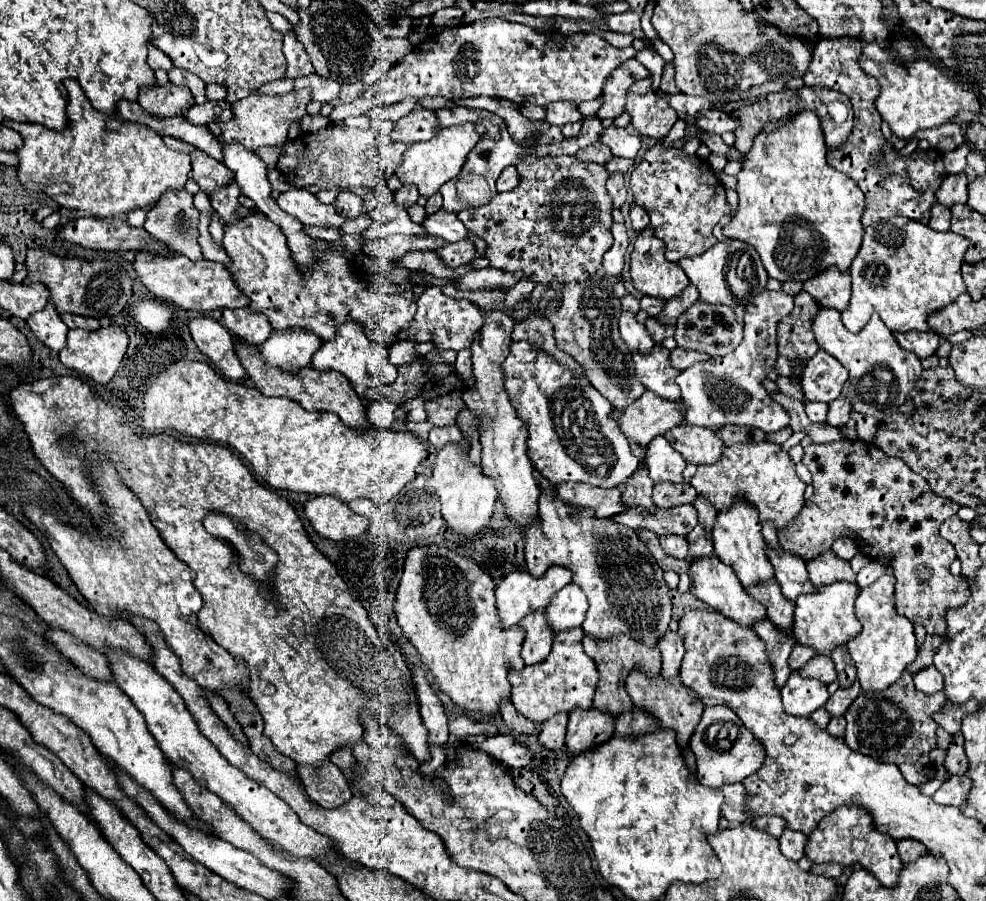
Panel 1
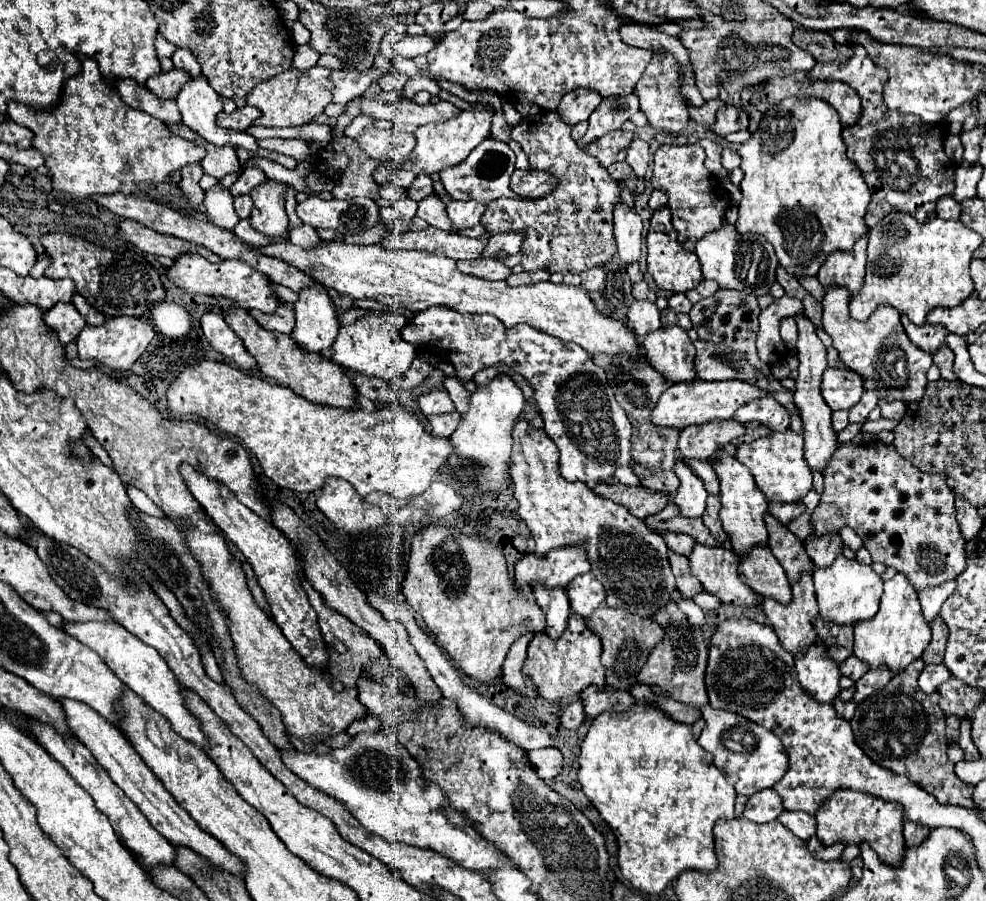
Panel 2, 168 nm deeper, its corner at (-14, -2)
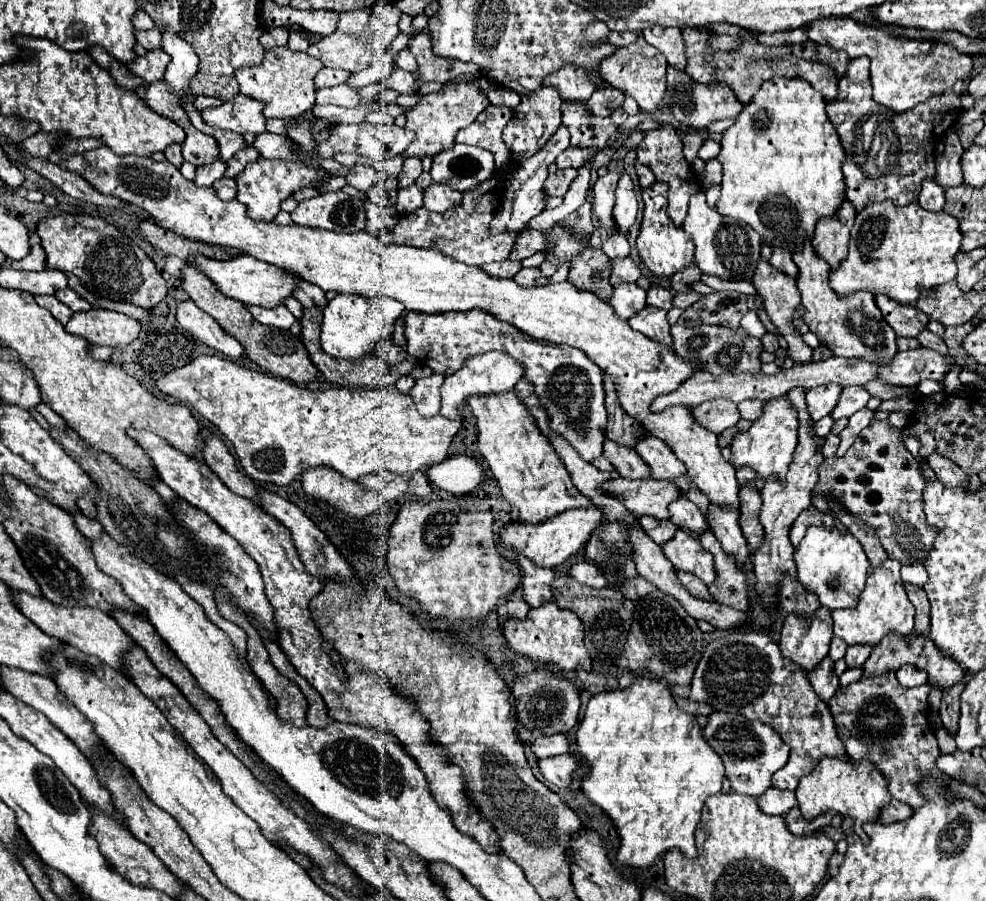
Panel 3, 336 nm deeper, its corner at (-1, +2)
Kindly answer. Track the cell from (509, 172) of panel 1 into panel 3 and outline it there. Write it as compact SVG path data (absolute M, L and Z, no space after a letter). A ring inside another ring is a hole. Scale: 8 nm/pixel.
M565 168L565 170L557 170L555 174L549 174L545 180L545 194L563 198L569 188L569 182L575 176L577 176L577 168Z

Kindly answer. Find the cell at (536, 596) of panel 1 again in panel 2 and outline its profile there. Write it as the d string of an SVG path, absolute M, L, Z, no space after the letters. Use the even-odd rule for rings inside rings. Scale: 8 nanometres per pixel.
M584 544L578 546L560 546L550 550L546 556L522 554L516 560L516 582L518 586L534 586L542 582L548 588L568 586L574 576L590 572L590 562L586 558Z

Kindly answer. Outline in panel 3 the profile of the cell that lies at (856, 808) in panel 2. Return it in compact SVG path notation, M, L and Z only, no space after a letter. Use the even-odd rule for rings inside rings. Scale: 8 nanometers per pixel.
M825 758L825 762L821 762L821 766L813 770L813 774L801 778L801 786L797 786L795 796L805 820L813 820L833 810L839 816L851 818L855 822L855 832L865 844L869 844L869 836L863 832L863 824L877 822L881 808L891 800L887 782L885 778L881 778L879 770L873 770L873 766L869 766L867 762L837 762L831 758Z

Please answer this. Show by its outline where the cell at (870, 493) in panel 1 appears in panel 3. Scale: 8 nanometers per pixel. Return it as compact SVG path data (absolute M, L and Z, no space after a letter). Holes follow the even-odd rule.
M873 420L865 430L861 430L845 456L831 456L823 460L813 496L821 496L825 500L831 498L841 504L851 516L875 530L889 558L899 560L901 564L913 564L915 560L927 560L933 550L933 542L939 536L939 530L925 520L925 486L927 478L921 474L921 464L899 440L897 428L887 422Z

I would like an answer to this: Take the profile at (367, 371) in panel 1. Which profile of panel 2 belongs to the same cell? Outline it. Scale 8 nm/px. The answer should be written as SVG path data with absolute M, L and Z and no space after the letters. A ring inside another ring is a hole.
M366 310L366 314L360 320L352 322L350 326L340 326L338 336L332 344L334 350L332 360L338 366L354 372L392 380L394 376L406 372L416 356L416 348L402 338L402 328L406 326L406 322L408 318L398 310L386 310L386 312Z

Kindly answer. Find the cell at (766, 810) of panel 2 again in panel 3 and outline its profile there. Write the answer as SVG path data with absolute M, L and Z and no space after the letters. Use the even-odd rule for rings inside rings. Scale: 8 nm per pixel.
M769 788L761 796L757 796L757 806L763 814L783 814L785 810L797 806L795 794L789 790Z

